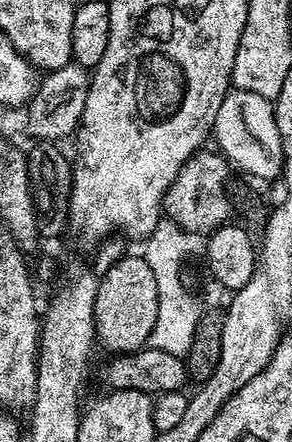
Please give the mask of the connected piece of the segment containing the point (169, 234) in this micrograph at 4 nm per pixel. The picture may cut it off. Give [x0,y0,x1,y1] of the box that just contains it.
[144,220,200,356]

